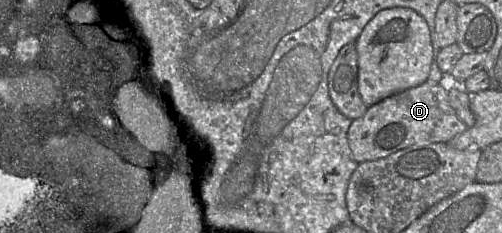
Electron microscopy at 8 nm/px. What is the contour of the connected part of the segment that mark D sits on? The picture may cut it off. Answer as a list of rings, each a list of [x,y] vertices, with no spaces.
[[[426,81],[368,107],[362,117],[352,121],[347,136],[353,158],[362,163],[412,145],[447,143],[467,128],[450,105],[448,91],[440,84]]]

